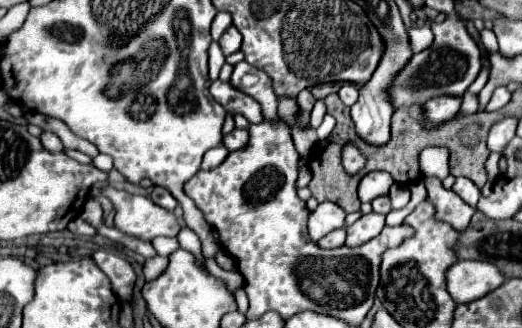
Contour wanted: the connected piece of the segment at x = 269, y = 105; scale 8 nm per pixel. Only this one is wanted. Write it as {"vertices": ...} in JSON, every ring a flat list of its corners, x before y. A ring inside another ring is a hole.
{"vertices":[[242,61,242,63,238,63,234,67,234,73,232,73,230,83,236,89,240,89,240,91,248,93,250,97,254,97,256,101,260,101,260,105,264,109,264,115,270,121,276,119,278,99,276,99,276,95,272,91,272,79,264,71,260,71,256,67,248,65,246,61]]}

